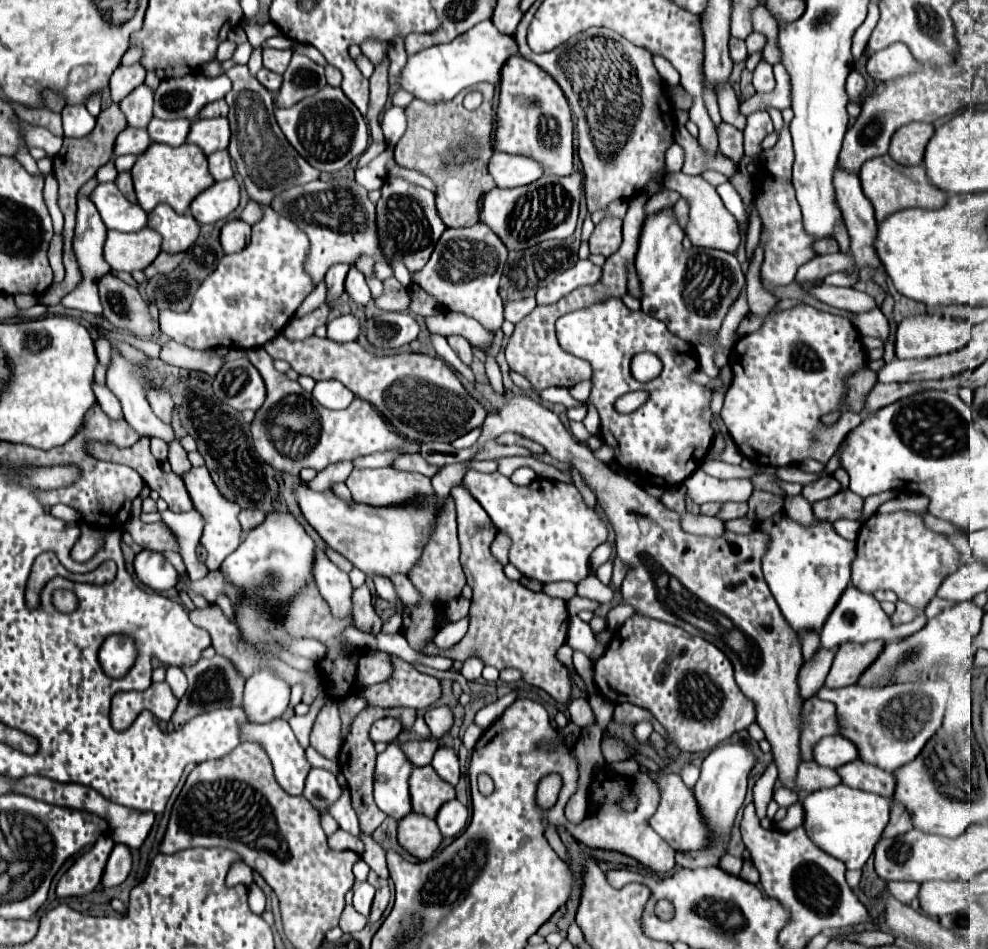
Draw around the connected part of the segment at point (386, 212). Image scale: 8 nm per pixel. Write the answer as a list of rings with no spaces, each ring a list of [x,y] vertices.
[[[389,177],[381,187],[381,199],[377,201],[377,225],[381,245],[389,259],[401,259],[409,271],[421,271],[433,253],[435,243],[447,229],[435,209],[435,195],[403,177]]]

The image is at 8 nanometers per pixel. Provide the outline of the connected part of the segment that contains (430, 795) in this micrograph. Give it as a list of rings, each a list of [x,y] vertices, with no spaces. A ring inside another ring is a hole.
[[[431,765],[417,767],[409,779],[411,805],[415,813],[435,817],[443,803],[455,799],[455,787],[445,783]]]

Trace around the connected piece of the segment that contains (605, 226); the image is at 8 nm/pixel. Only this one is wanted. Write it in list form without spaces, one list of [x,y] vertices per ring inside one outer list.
[[[605,217],[599,225],[595,225],[595,231],[589,239],[591,253],[601,253],[605,257],[613,255],[621,245],[621,219],[617,217]]]

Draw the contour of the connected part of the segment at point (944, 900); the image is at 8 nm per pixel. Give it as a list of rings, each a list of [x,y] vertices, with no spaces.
[[[927,881],[919,891],[921,909],[927,915],[941,917],[955,913],[955,881]]]

